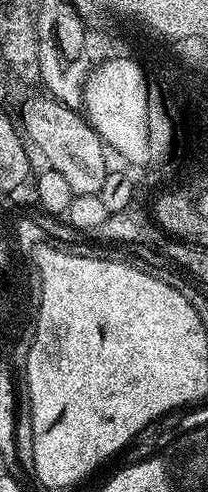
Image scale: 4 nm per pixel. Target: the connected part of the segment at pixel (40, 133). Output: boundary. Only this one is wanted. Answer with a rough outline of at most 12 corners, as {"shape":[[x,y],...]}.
{"shape":[[49,94],[22,104],[25,139],[74,195],[98,194],[103,144],[81,111]]}

